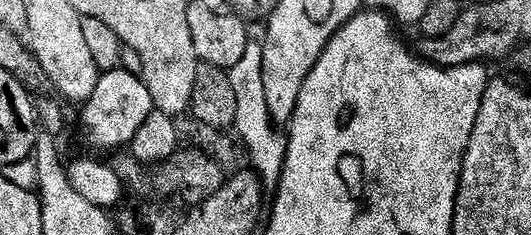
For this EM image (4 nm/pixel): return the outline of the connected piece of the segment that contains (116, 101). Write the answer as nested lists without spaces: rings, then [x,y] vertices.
[[[118,69],[106,71],[95,85],[95,93],[80,108],[81,127],[85,130],[85,139],[93,147],[102,147],[113,151],[116,147],[128,148],[148,115],[154,110],[153,98],[140,75]]]

